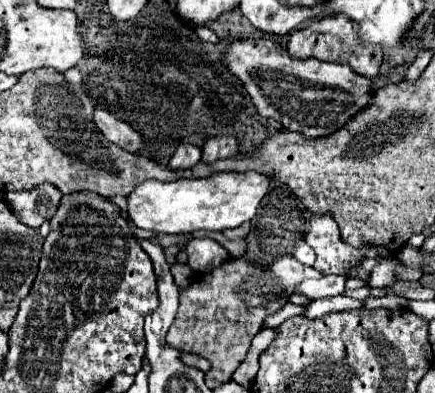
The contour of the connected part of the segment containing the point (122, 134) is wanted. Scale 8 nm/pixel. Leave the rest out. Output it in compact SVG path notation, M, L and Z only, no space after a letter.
M104 109L94 111L94 123L98 125L102 135L110 143L122 147L128 153L138 153L142 149L142 145L144 145L144 141L142 141L138 131L134 131L128 123L116 119L112 113L108 113Z

